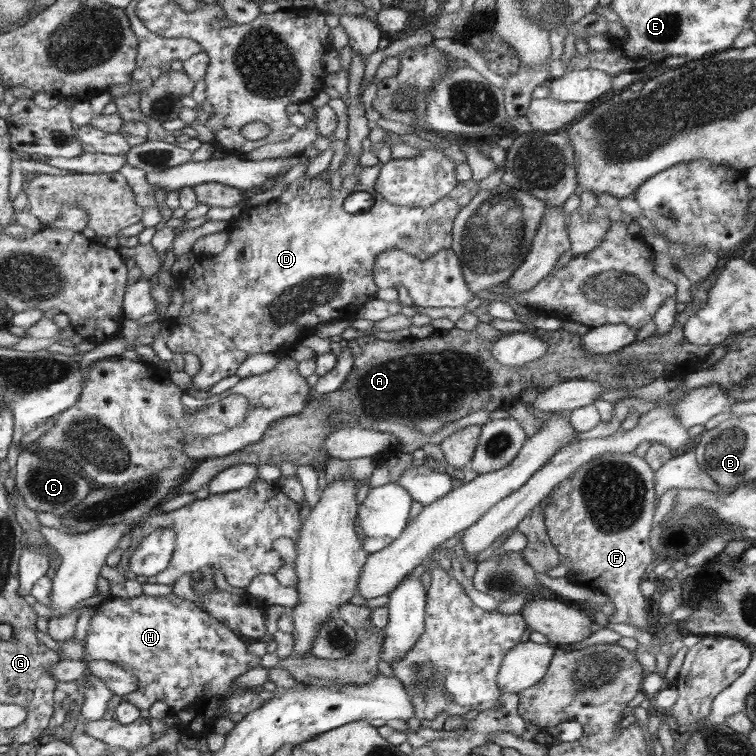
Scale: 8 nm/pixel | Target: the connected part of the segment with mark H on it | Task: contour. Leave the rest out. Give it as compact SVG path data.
M144 593L139 596L134 596L132 598L123 598L123 597L113 597L105 602L101 602L99 605L101 609L98 614L94 614L90 618L90 625L88 630L86 630L86 636L84 636L84 660L92 661L108 661L116 662L126 669L128 673L132 673L138 679L138 688L130 694L123 696L123 700L130 701L134 706L138 707L140 710L149 709L154 702L162 700L168 704L170 714L180 715L179 724L176 724L177 730L181 734L192 734L198 737L202 736L202 732L206 730L206 726L212 726L215 724L215 721L218 717L223 716L225 718L230 718L231 714L245 714L251 713L252 710L264 705L264 700L254 693L248 686L246 688L240 688L236 686L235 680L243 676L244 673L248 672L248 669L254 669L260 664L260 657L256 656L248 649L251 640L245 640L242 635L236 634L231 627L228 627L227 624L220 623L218 619L212 618L211 615L208 615L207 612L202 612L198 606L190 601L181 597L177 597L175 593L170 593L167 596L149 596Z

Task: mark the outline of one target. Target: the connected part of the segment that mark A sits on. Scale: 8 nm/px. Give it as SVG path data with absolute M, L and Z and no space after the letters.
M700 281L698 283L693 283L690 287L691 292L691 302L687 304L687 308L684 309L682 312L677 312L676 314L676 322L675 326L670 330L670 332L667 332L667 334L664 335L658 335L657 332L655 332L652 336L650 336L646 340L642 340L641 342L634 342L632 345L626 346L626 349L617 350L617 352L614 352L613 354L610 354L609 356L606 355L594 355L590 354L588 350L584 350L581 348L581 338L576 334L571 334L571 332L566 332L564 330L539 330L536 329L532 331L532 334L534 337L537 337L539 340L542 340L547 347L547 352L544 354L543 358L538 358L537 360L534 360L533 362L530 362L529 364L524 364L523 366L506 366L504 364L501 364L498 362L498 360L494 359L494 356L491 354L491 349L494 347L494 344L500 340L504 334L508 334L508 332L500 332L500 330L496 330L494 326L492 326L491 322L480 322L478 321L476 324L476 327L474 330L459 330L458 328L454 328L452 330L445 330L436 328L436 330L433 332L432 335L428 336L428 338L422 338L422 340L408 337L401 342L388 342L388 340L379 340L374 335L371 335L369 333L365 334L362 333L362 336L349 339L347 341L344 341L343 345L347 347L351 351L351 356L353 357L353 368L351 369L351 372L348 374L348 377L346 380L344 380L344 383L341 385L341 388L338 388L338 390L330 392L329 394L313 394L312 398L310 399L309 404L298 414L297 416L290 416L289 418L284 418L281 420L278 420L276 422L273 422L267 429L266 432L264 432L264 436L262 436L262 440L258 441L257 443L254 442L254 444L250 444L246 446L246 448L242 448L239 452L232 452L230 456L220 457L220 458L208 458L204 459L203 462L198 466L194 472L190 474L190 477L188 480L184 481L184 484L180 484L178 490L175 490L174 494L178 493L193 493L194 491L198 491L200 489L204 489L205 486L207 486L211 481L212 478L216 477L216 474L219 474L220 472L223 472L224 470L227 470L229 467L239 465L239 464L250 464L253 466L264 466L264 465L272 465L272 466L280 466L280 463L283 463L284 461L292 463L294 466L297 465L305 465L305 466L312 466L312 464L318 464L318 458L322 458L322 448L324 444L324 440L327 440L328 436L331 436L332 433L336 432L336 429L340 429L342 427L360 427L364 429L374 429L374 424L377 419L387 419L389 421L393 422L399 422L400 424L404 424L404 426L414 426L418 421L420 420L428 420L429 418L433 418L433 420L441 420L441 421L457 421L461 418L463 418L466 415L470 415L471 413L475 413L479 410L486 410L486 411L494 411L498 409L503 408L509 408L509 406L514 403L514 401L518 401L521 399L521 392L524 392L526 388L545 388L548 389L554 385L556 385L559 382L562 381L568 381L568 380L588 380L590 382L598 382L599 384L603 385L603 388L607 388L607 390L613 390L614 388L620 389L622 388L622 382L627 383L629 386L646 386L654 381L656 381L657 378L664 377L665 375L673 375L676 376L677 374L687 373L689 372L689 361L692 360L692 362L698 362L698 360L702 360L703 358L707 359L707 355L712 352L712 346L696 346L696 344L691 344L690 342L686 341L686 338L683 334L684 329L684 323L690 318L696 311L703 306L703 302L707 299L708 289L710 289L710 286L712 286L713 281Z

